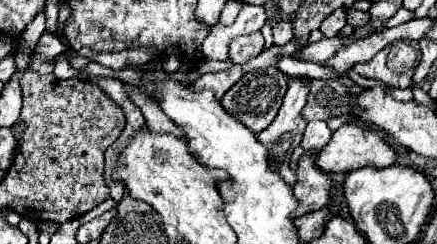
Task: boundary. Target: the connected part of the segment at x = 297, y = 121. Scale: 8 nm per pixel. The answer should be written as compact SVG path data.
M290 78L288 80L288 90L286 90L286 96L284 96L284 102L278 110L278 116L274 118L274 122L264 128L260 134L256 134L256 138L266 146L268 150L268 164L272 170L276 170L278 174L282 174L282 178L292 186L296 182L296 172L290 170L290 158L292 158L292 152L296 146L300 146L300 140L302 140L302 134L304 134L304 128L306 128L306 120L300 116L300 110L304 108L304 100L308 96L308 88L310 88L310 80L300 80L300 78Z

